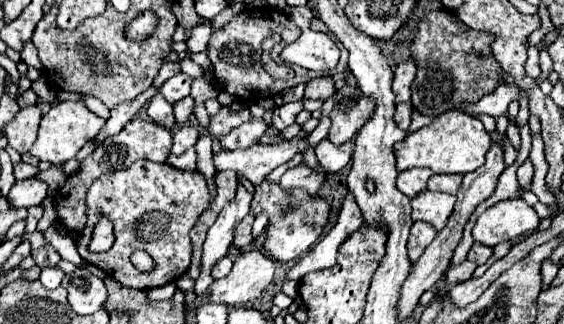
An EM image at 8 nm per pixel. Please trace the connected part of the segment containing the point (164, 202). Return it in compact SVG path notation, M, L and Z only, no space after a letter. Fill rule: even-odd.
M135 161L129 169L111 171L97 177L87 191L85 203L87 225L77 241L79 255L125 287L153 289L177 281L189 269L193 255L189 231L197 223L199 215L209 207L211 197L199 171L181 171L167 163ZM99 213L109 215L115 225L115 243L107 253L91 253L87 249L93 227L99 221ZM137 249L147 251L155 259L157 267L151 273L141 273L131 265L129 257Z

